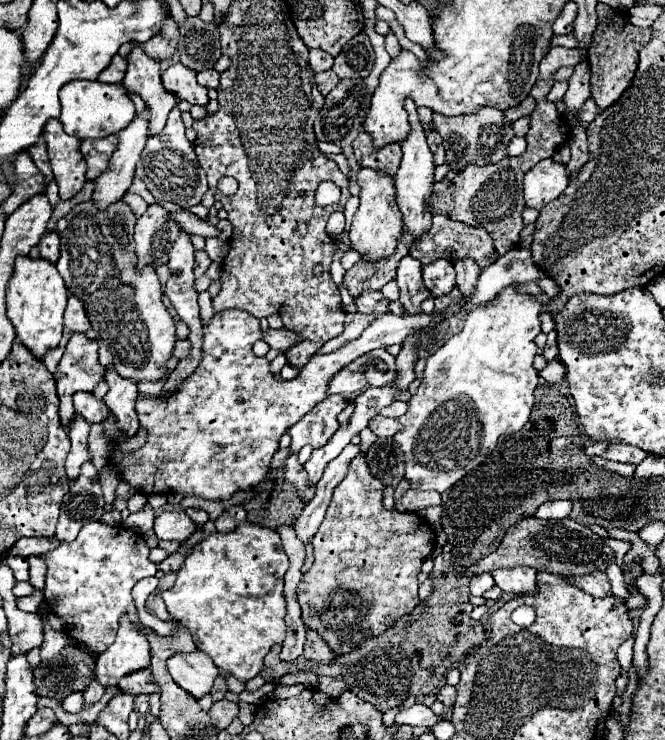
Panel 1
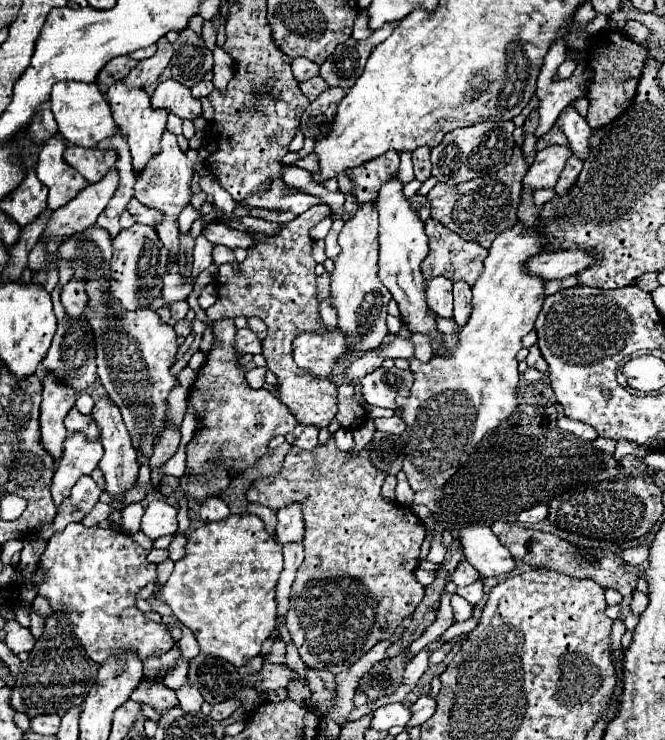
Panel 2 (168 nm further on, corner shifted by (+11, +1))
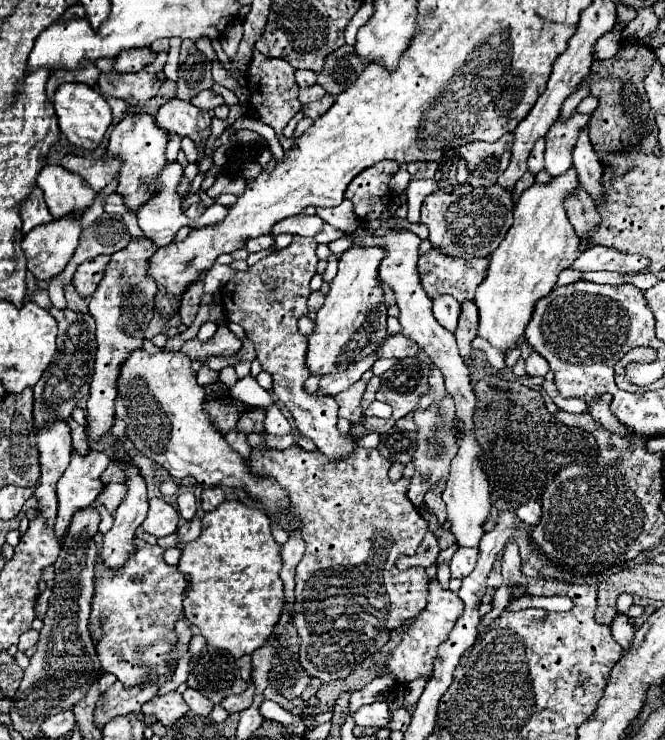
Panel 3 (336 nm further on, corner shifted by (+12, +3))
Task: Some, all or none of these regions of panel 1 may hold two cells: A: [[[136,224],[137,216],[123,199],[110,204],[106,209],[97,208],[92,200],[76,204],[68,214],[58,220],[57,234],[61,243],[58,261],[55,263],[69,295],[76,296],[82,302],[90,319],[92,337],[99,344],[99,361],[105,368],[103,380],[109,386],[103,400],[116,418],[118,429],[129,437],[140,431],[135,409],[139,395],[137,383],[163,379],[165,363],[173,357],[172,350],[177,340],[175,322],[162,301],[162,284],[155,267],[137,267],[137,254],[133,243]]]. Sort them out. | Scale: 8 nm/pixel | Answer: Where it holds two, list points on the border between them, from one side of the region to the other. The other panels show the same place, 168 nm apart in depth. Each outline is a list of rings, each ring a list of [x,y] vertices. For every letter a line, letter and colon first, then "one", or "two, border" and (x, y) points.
A: two, border (105, 368), (112, 365), (124, 378), (131, 378), (136, 383)

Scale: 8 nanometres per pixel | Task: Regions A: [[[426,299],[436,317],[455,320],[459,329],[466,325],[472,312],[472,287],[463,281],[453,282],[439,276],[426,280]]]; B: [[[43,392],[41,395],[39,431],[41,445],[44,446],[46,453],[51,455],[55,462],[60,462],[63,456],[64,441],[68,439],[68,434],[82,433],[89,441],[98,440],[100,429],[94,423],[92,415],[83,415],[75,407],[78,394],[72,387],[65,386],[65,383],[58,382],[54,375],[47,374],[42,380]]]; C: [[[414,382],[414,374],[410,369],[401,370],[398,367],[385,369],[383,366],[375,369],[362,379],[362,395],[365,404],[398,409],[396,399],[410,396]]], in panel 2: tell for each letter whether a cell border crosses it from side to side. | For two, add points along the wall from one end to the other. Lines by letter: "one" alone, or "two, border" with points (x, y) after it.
A: two, border (453, 284), (451, 290), (453, 296), (452, 317)
B: two, border (74, 405), (63, 420), (63, 426), (68, 433)
C: one

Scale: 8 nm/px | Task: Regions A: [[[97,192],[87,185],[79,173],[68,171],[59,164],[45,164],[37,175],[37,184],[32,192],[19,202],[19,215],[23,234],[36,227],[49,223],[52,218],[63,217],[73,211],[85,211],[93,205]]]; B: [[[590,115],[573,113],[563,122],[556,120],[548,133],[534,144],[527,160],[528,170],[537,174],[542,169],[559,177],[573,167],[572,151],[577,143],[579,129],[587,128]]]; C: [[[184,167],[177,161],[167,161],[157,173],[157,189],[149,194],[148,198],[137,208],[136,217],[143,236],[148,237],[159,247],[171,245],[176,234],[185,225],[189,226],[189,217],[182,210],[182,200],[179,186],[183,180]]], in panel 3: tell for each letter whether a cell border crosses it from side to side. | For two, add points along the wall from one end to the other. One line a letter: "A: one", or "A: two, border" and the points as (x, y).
A: two, border (35, 185), (43, 193), (43, 201), (48, 212), (53, 217)
B: two, border (546, 136), (543, 153), (544, 168)
C: one

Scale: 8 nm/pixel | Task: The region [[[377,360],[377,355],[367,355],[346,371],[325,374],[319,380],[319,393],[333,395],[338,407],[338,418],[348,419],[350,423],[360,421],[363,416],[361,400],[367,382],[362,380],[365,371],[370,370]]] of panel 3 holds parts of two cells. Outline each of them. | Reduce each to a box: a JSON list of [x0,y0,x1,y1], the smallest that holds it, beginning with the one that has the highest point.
[[319,353,377,395],[333,378,367,423]]

